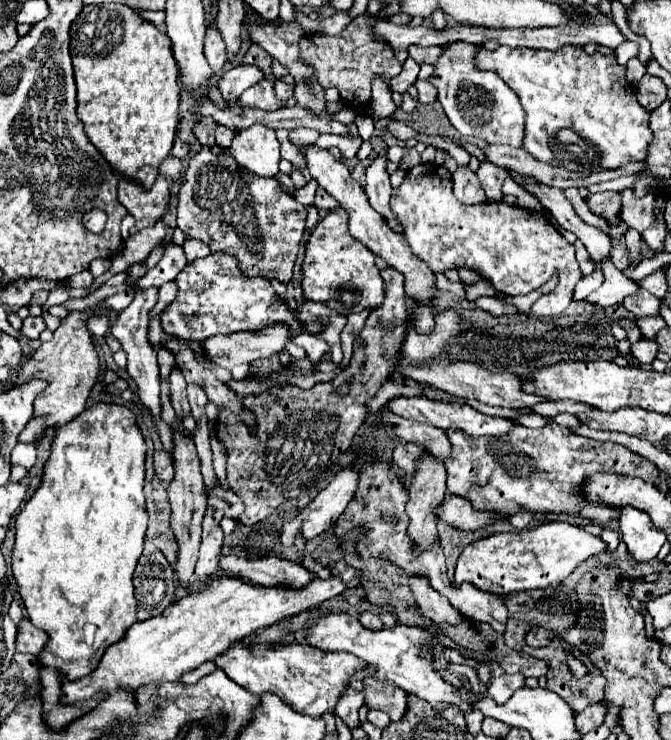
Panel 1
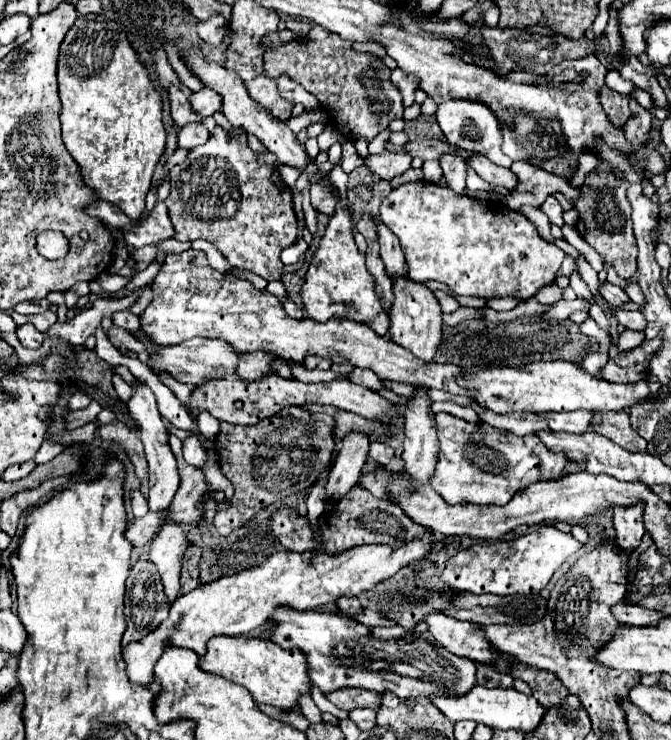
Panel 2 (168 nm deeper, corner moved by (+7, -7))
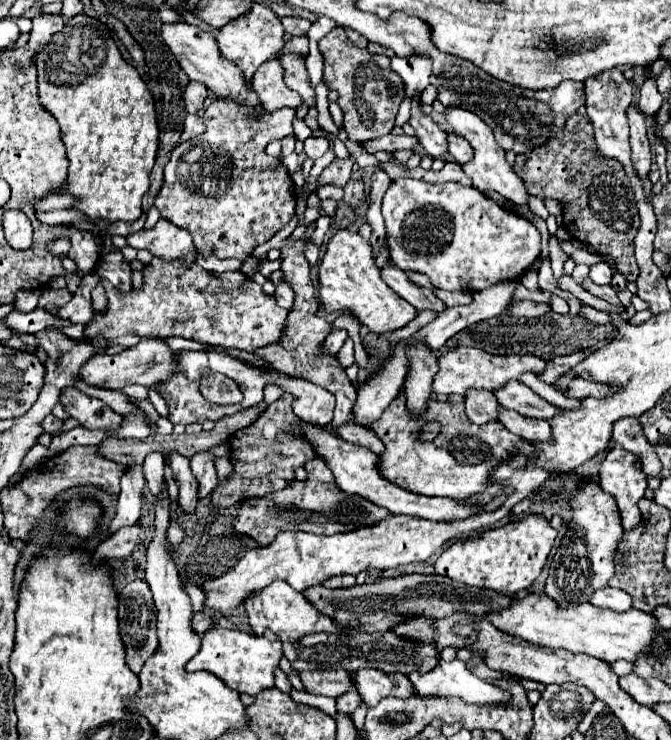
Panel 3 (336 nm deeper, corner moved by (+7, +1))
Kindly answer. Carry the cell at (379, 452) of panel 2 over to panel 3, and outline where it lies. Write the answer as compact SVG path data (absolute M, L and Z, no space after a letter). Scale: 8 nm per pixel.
M349 421L349 423L345 423L345 425L339 425L337 435L339 435L343 441L349 441L349 443L353 443L353 445L367 447L367 449L373 451L373 453L381 453L381 451L385 449L385 445L383 445L381 441L377 441L377 437L375 437L373 431L361 427L361 425L353 423L353 421Z

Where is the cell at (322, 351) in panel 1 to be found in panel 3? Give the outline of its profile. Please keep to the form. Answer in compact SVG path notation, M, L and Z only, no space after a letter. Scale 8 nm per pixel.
M333 329L329 333L329 337L325 339L325 349L329 351L329 355L337 355L337 351L343 347L345 339L347 339L347 331L335 331Z

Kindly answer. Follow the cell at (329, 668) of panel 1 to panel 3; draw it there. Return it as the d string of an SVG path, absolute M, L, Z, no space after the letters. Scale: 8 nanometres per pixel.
M213 627L203 633L201 637L201 649L199 653L187 663L185 669L189 671L209 671L229 689L247 693L247 695L257 695L263 689L269 689L275 685L273 679L273 669L279 665L279 659L283 657L281 641L277 641L275 635L267 633L263 637L249 635L239 629L223 629L223 627Z

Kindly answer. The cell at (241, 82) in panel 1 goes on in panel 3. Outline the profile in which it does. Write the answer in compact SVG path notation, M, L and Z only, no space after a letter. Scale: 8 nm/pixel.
M191 81L185 89L185 107L189 113L199 113L203 109L203 103L205 103L205 97L207 97L207 89L205 85L197 83L197 81Z

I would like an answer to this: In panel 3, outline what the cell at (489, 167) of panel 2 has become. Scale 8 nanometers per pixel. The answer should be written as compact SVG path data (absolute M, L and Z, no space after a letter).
M449 133L449 159L453 159L459 165L471 159L471 145L455 133Z

